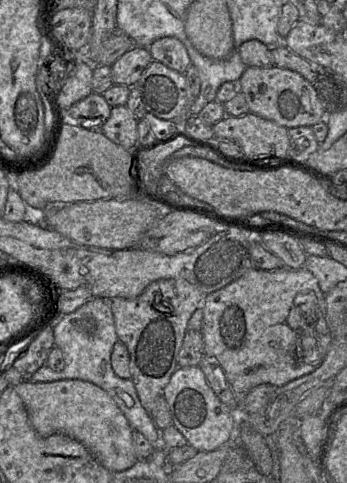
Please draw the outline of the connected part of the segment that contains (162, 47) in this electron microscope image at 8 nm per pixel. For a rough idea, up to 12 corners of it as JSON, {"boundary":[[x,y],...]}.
{"boundary":[[175,37],[147,49],[153,60],[182,74],[191,63]]}

